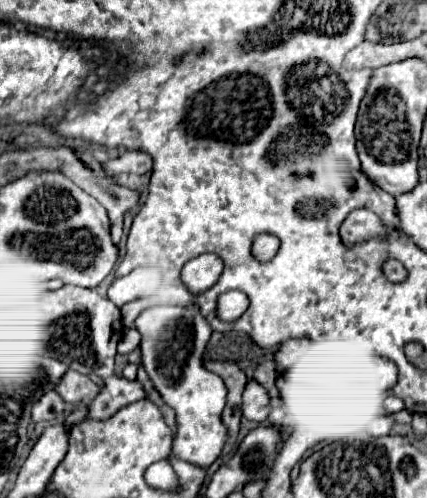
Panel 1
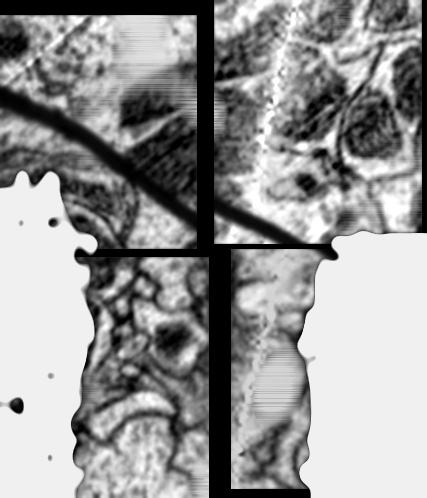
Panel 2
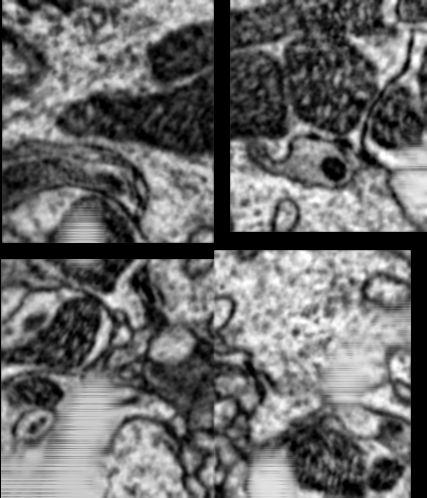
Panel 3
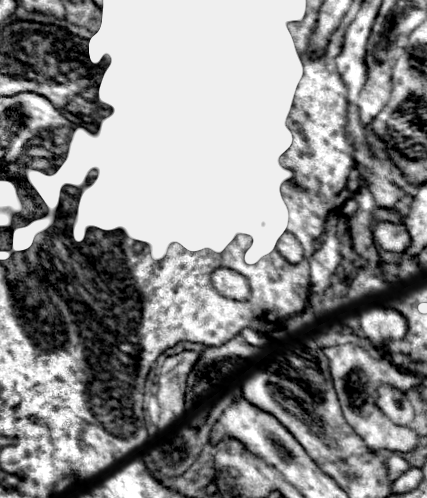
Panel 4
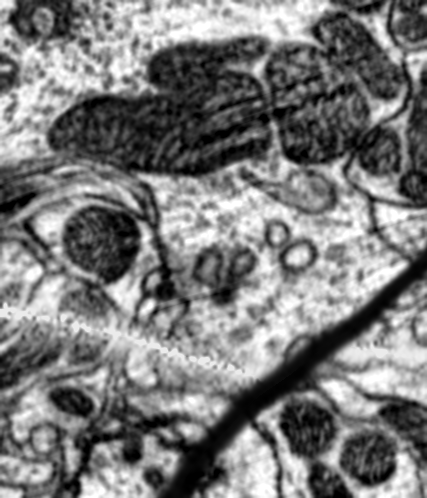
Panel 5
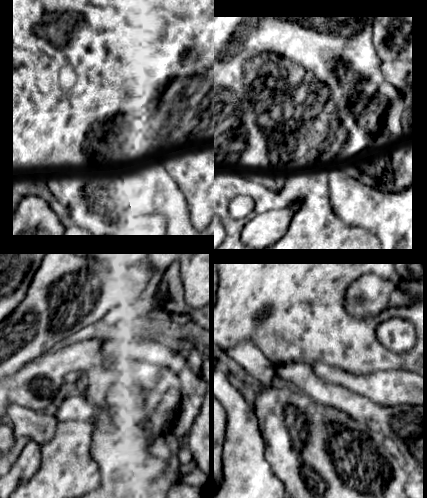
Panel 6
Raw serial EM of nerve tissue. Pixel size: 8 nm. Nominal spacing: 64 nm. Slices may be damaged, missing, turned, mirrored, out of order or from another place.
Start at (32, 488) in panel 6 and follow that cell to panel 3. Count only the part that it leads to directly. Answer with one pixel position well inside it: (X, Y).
(115, 496)

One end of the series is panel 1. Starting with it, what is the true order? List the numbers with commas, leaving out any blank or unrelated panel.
1, 2, 3, 4, 5, 6

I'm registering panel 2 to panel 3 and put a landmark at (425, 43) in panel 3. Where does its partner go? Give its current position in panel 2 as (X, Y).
(397, 52)

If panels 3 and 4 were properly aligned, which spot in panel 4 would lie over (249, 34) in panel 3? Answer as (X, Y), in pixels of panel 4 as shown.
(23, 265)

